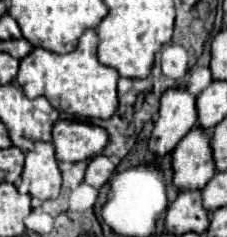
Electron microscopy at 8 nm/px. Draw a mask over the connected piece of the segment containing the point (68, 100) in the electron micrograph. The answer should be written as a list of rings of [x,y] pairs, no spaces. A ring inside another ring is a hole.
[[[87,30],[73,52],[53,54],[45,48],[33,48],[21,62],[17,82],[27,98],[45,96],[51,106],[75,118],[109,118],[117,110],[117,72],[97,62],[97,34]]]

